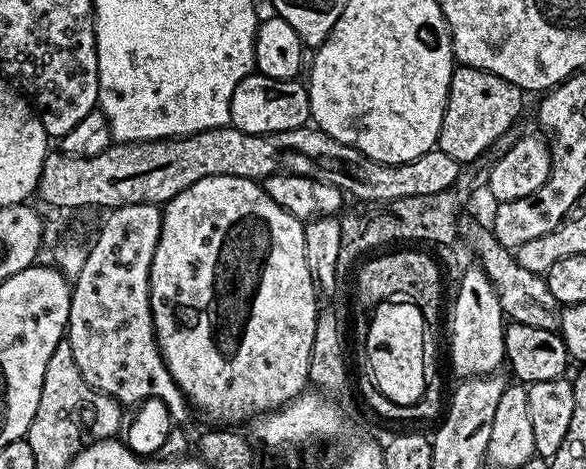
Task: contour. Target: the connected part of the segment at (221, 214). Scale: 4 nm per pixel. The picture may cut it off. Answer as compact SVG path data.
M209 176L205 180L197 180L197 184L189 184L185 192L177 192L177 196L173 196L173 200L169 200L162 207L162 212L161 236L157 240L149 272L149 296L155 338L159 342L159 350L163 354L168 374L173 376L188 403L194 409L196 406L211 424L246 423L260 414L268 414L270 410L278 410L285 403L292 402L297 395L303 393L309 382L307 373L313 352L315 319L319 317L321 309L320 303L315 303L317 291L309 276L309 264L305 264L304 223L285 212L285 208L272 200L258 181L237 176Z

